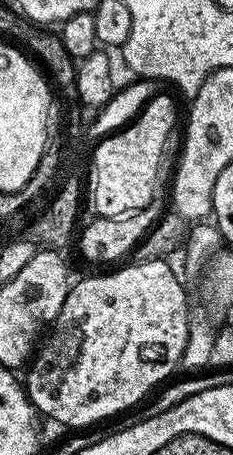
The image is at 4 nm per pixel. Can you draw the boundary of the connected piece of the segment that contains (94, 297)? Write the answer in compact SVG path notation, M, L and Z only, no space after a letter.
M142 260L131 263L120 266L125 266L125 268L117 267L115 270L105 271L108 272L105 276L88 276L85 280L78 281L77 284L75 281L69 287L65 301L62 303L61 312L50 325L50 331L47 333L48 341L45 342L44 349L39 349L38 355L26 368L26 371L28 370L28 380L26 379L28 399L32 401L32 407L41 417L49 416L56 424L65 424L68 428L76 428L72 430L87 429L84 428L87 424L96 424L99 420L111 421L119 412L135 408L145 396L153 390L159 389L173 375L172 371L177 371L180 368L180 359L187 342L190 307L190 299L188 300L187 294L184 293L184 284L176 277L176 272L171 268L171 263L168 260Z

